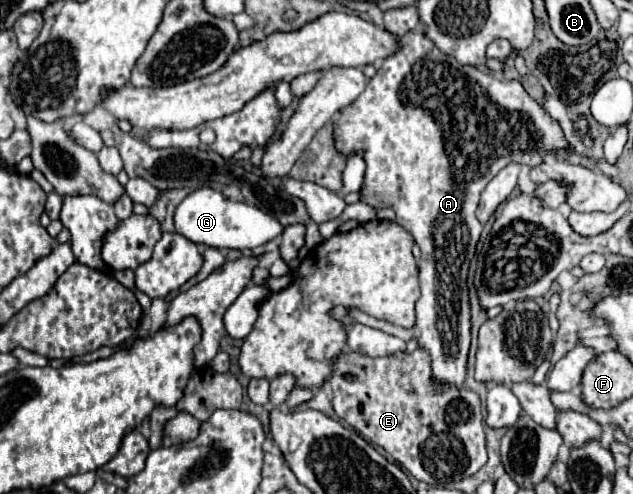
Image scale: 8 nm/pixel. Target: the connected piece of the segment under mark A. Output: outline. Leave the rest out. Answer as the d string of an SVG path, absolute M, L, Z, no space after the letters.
M411 31L399 39L397 53L393 53L383 61L381 69L377 69L377 73L369 79L365 91L357 97L357 101L341 109L339 117L333 121L333 139L335 149L341 155L353 155L357 151L363 151L367 169L359 191L361 201L371 205L373 209L391 207L397 213L397 223L413 235L413 239L421 249L419 259L421 297L415 305L417 321L411 329L381 323L357 309L347 311L345 307L333 309L333 317L337 317L339 321L343 319L345 323L351 325L361 323L381 329L389 335L403 339L405 343L415 339L419 349L425 349L429 353L433 383L455 385L457 389L463 389L467 375L467 353L471 345L471 309L469 309L467 279L469 279L469 265L475 255L475 247L483 229L483 225L473 225L479 195L485 189L485 185L509 163L537 167L541 165L545 155L557 149L571 151L559 121L555 121L535 99L531 99L519 81L499 81L491 75L481 73L471 65L459 65L453 57L441 53L433 45L433 41L429 41L423 33Z

